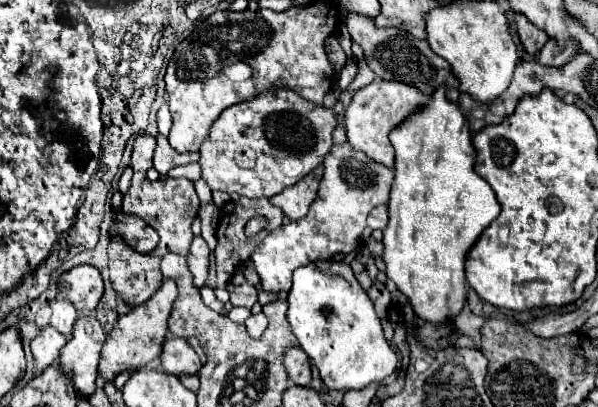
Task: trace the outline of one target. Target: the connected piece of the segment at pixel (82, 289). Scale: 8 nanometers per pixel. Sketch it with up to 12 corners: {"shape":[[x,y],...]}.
{"shape":[[72,267],[58,279],[76,309],[94,309],[104,295],[102,273]]}

